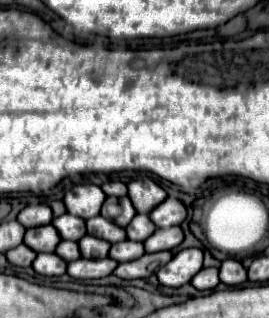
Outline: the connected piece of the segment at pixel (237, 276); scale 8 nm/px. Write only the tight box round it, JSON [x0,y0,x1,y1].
[220,259,246,287]

